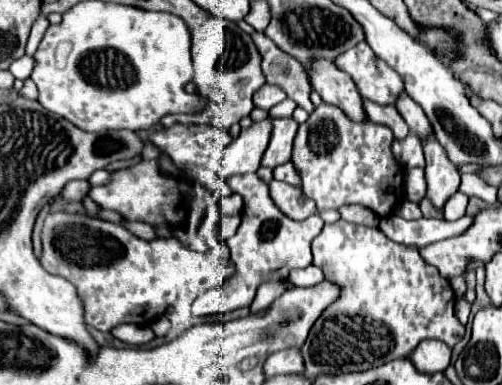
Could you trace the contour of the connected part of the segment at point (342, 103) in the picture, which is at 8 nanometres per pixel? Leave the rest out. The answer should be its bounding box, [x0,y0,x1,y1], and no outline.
[308,60,368,122]

